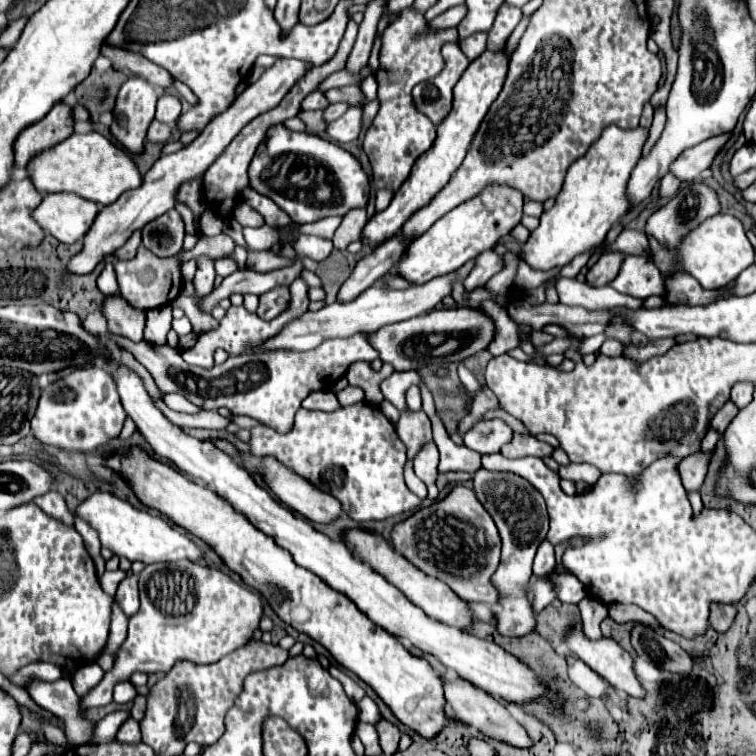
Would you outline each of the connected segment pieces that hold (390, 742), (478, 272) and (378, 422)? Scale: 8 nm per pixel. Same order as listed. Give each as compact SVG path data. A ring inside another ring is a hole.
M382 719L376 725L376 731L380 735L380 747L382 747L384 755L394 755L396 747L398 747L398 741L400 741L400 731L392 723L388 723L386 719Z
M488 249L488 251L480 253L480 255L476 257L474 269L472 269L470 275L464 279L464 287L470 291L470 289L476 289L476 287L486 285L492 275L496 275L498 271L502 271L502 267L504 267L504 259L502 259L502 255L498 255L496 251Z
M368 401L340 407L332 413L300 409L288 435L256 425L250 429L248 445L250 455L274 457L314 487L320 487L320 491L334 495L354 521L384 521L414 513L422 505L422 499L406 487L402 477L406 445L384 413Z

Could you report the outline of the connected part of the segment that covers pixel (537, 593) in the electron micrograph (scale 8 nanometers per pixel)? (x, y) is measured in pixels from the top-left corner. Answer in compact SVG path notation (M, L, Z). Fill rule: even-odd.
M537 577L530 589L532 589L532 595L534 595L534 609L536 609L536 613L542 611L550 601L556 599L556 595L552 591L552 581L550 578Z

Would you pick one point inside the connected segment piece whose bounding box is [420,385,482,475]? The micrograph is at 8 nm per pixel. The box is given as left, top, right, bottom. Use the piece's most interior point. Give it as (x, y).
(453, 457)

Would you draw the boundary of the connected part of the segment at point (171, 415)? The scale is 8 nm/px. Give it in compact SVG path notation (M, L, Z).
M163 400L155 401L158 407L172 423L179 426L187 426L191 428L206 428L206 429L224 429L231 423L231 418L221 416L216 409L202 410L200 414L186 414L171 410L167 407Z

